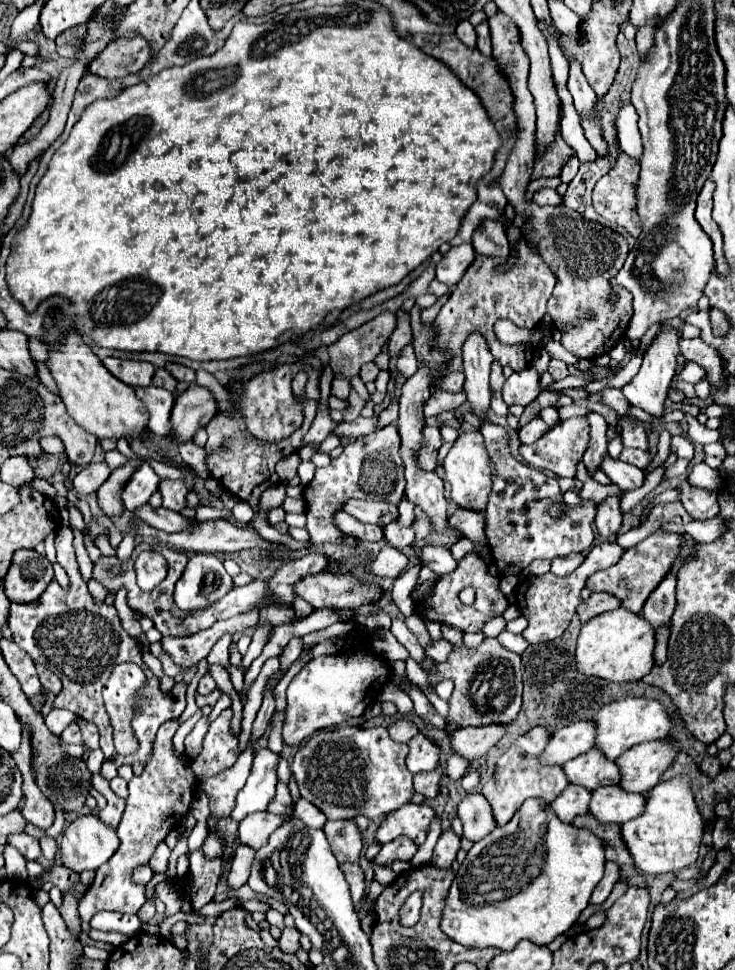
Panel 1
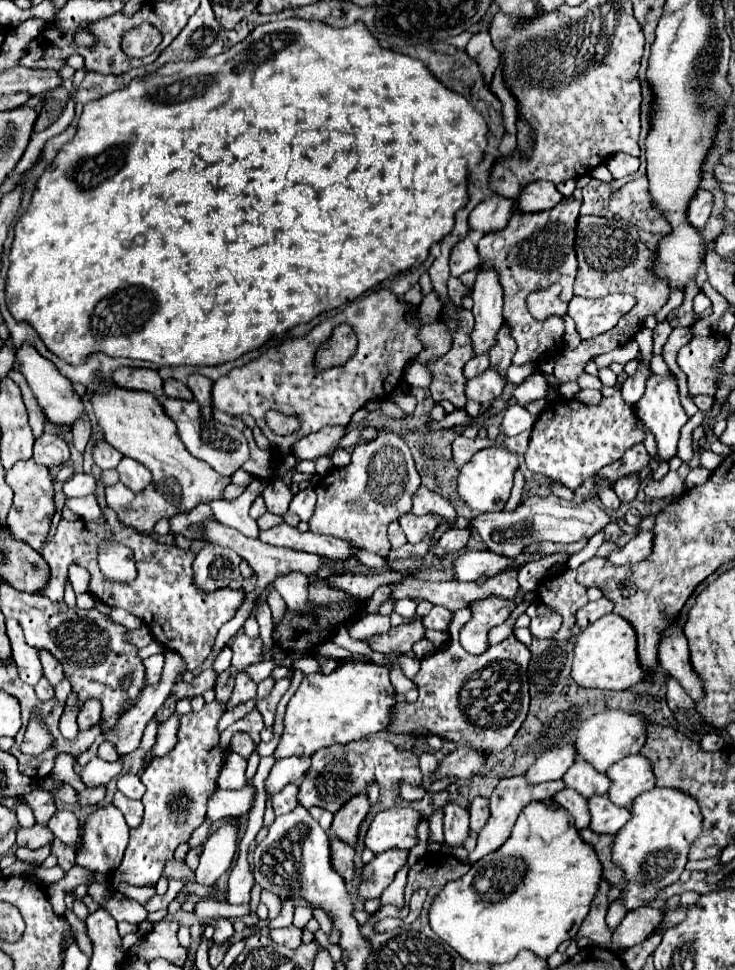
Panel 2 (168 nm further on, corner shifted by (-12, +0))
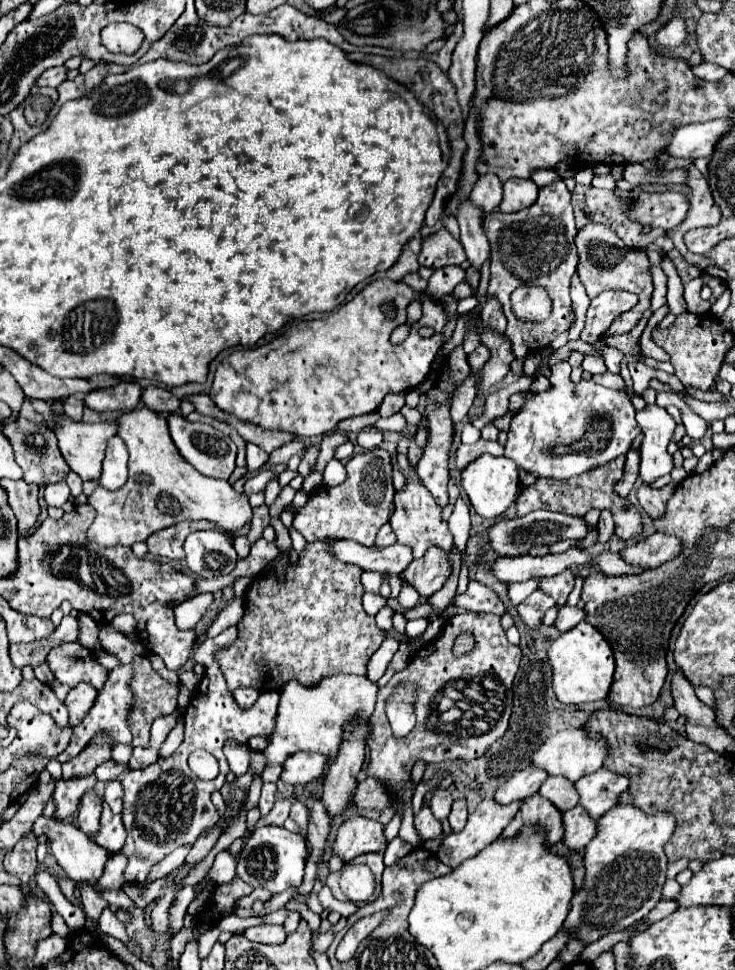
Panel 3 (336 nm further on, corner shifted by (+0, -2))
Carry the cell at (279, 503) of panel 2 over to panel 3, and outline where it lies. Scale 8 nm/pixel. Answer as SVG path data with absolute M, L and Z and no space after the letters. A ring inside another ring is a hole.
M372 448L366 450L358 456L354 456L348 464L348 478L340 486L334 488L320 488L318 492L310 494L308 504L296 512L294 516L294 528L308 540L324 540L328 536L334 538L348 538L356 540L364 546L374 546L376 532L382 524L388 522L388 516L392 514L392 496L394 496L394 486L392 486L392 464L390 464L390 454L382 448ZM332 532L346 532L346 534L332 534Z

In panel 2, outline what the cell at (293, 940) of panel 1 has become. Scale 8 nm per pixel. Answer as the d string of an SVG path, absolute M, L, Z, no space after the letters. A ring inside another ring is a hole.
M288 926L288 928L278 928L270 932L270 938L278 944L284 944L288 948L298 948L302 944L302 930L296 926Z

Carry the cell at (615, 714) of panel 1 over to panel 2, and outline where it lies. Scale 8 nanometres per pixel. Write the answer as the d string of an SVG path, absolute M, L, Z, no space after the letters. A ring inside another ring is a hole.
M606 710L602 714L594 714L592 718L588 718L588 722L584 722L584 726L580 726L576 734L578 756L590 762L596 770L606 772L608 766L612 766L620 758L640 752L640 748L646 744L646 738L648 738L648 726L650 726L650 720L638 712Z

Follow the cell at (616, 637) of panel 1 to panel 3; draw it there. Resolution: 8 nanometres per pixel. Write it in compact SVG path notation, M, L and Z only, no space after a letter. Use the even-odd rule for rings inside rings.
M580 622L572 630L560 634L548 648L548 662L552 666L552 690L562 704L606 700L614 676L612 648L588 622Z

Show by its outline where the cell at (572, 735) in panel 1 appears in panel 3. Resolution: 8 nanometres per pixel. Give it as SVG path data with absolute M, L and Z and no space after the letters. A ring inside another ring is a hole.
M526 768L516 772L512 778L508 778L504 782L504 786L500 786L494 792L494 800L498 804L510 804L516 800L526 800L530 796L534 796L540 788L540 784L546 780L544 772L540 772L538 768Z

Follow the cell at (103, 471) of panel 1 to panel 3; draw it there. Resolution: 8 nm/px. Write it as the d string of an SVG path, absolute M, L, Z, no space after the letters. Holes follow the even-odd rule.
M66 482L64 484L50 484L44 490L44 500L48 506L62 506L64 502L68 502L68 496L70 496L70 490L68 490Z

